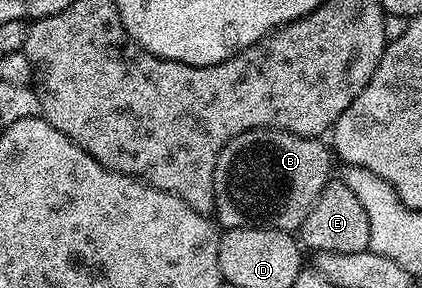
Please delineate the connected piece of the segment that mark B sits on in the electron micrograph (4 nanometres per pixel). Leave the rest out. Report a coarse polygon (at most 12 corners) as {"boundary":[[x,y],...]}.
{"boundary":[[285,129],[240,133],[214,174],[219,228],[297,232],[332,151]]}

